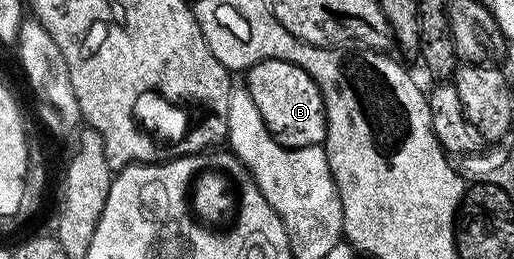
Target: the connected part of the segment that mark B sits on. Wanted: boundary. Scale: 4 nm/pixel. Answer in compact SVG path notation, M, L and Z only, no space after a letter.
M267 59L251 66L244 77L243 87L251 99L255 99L255 107L259 107L259 115L263 115L267 131L280 145L286 149L302 149L324 142L327 119L323 95L315 79L311 79L303 67L283 59Z

